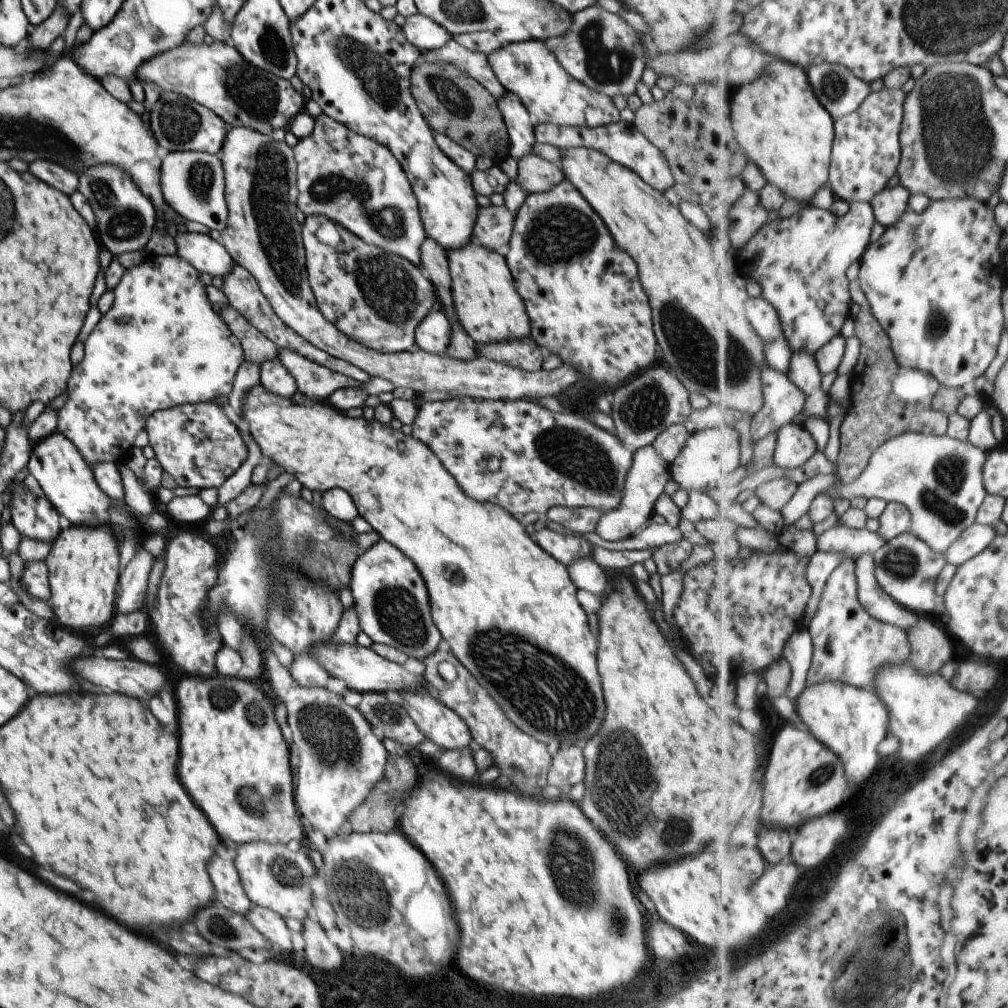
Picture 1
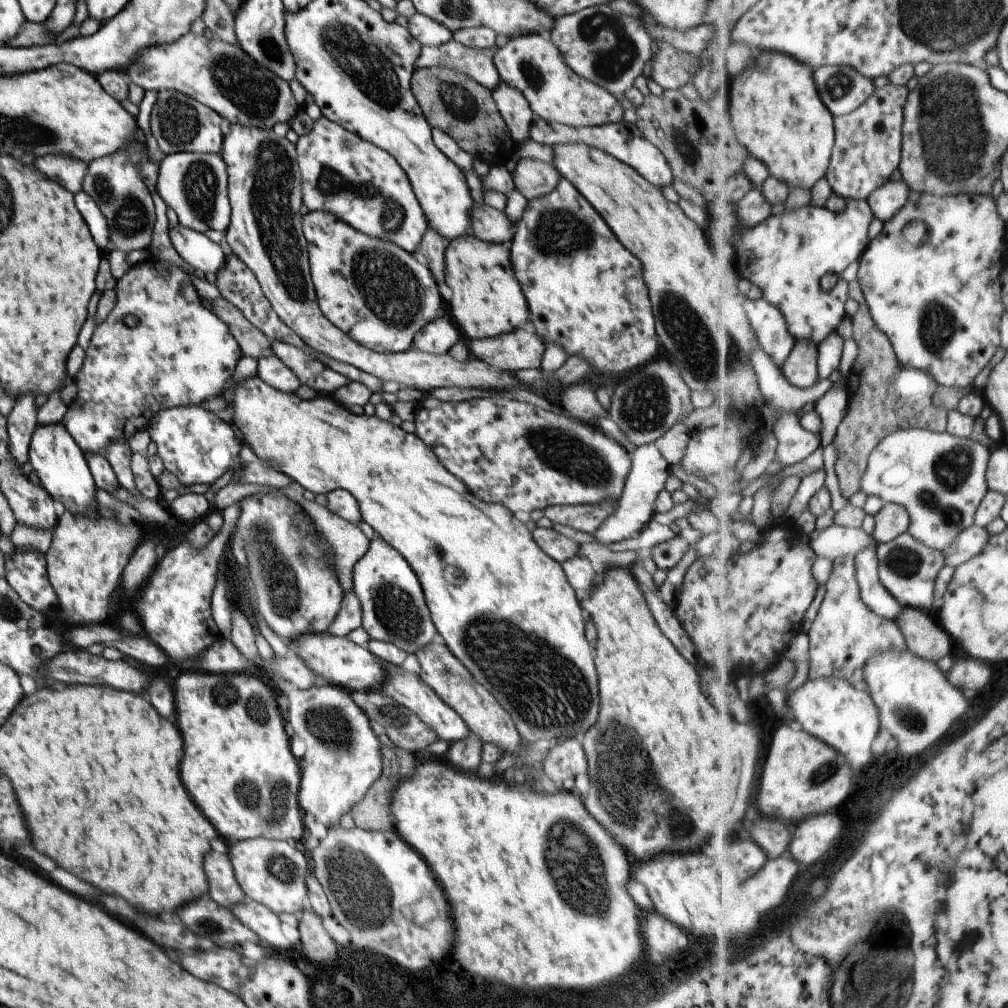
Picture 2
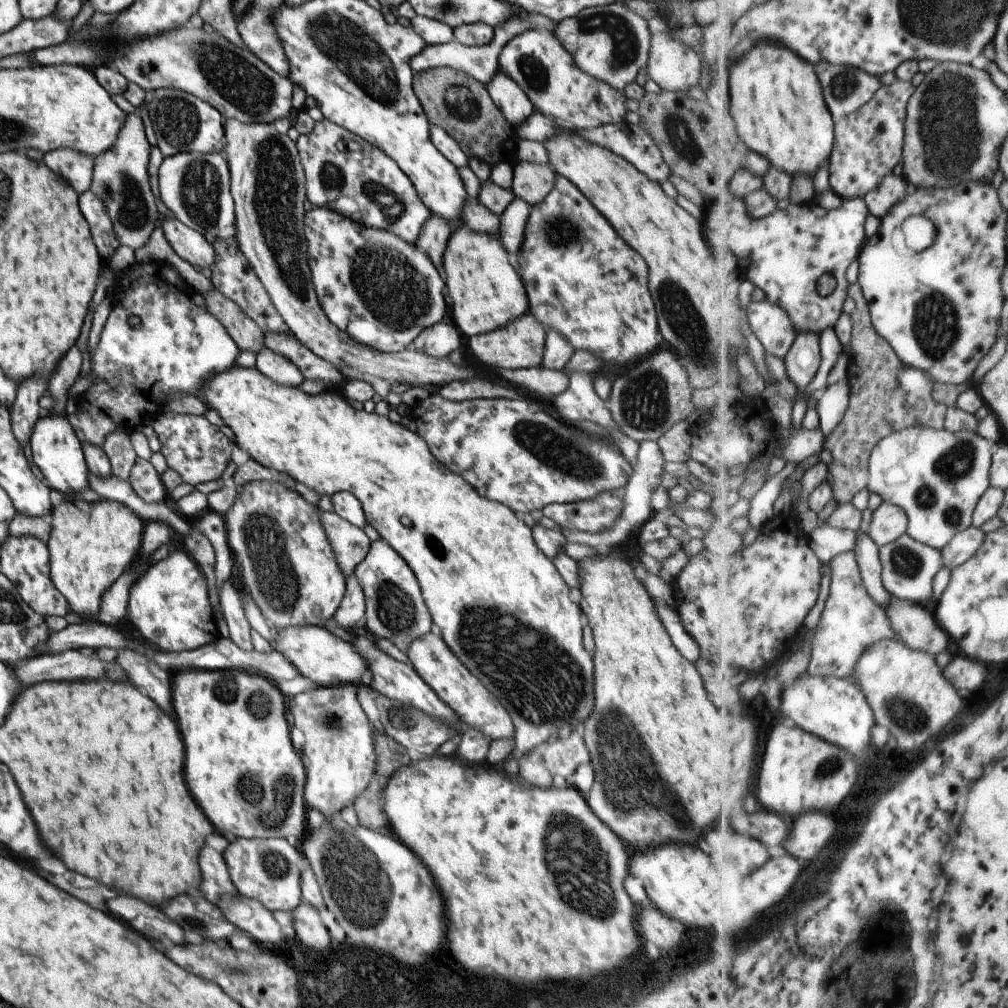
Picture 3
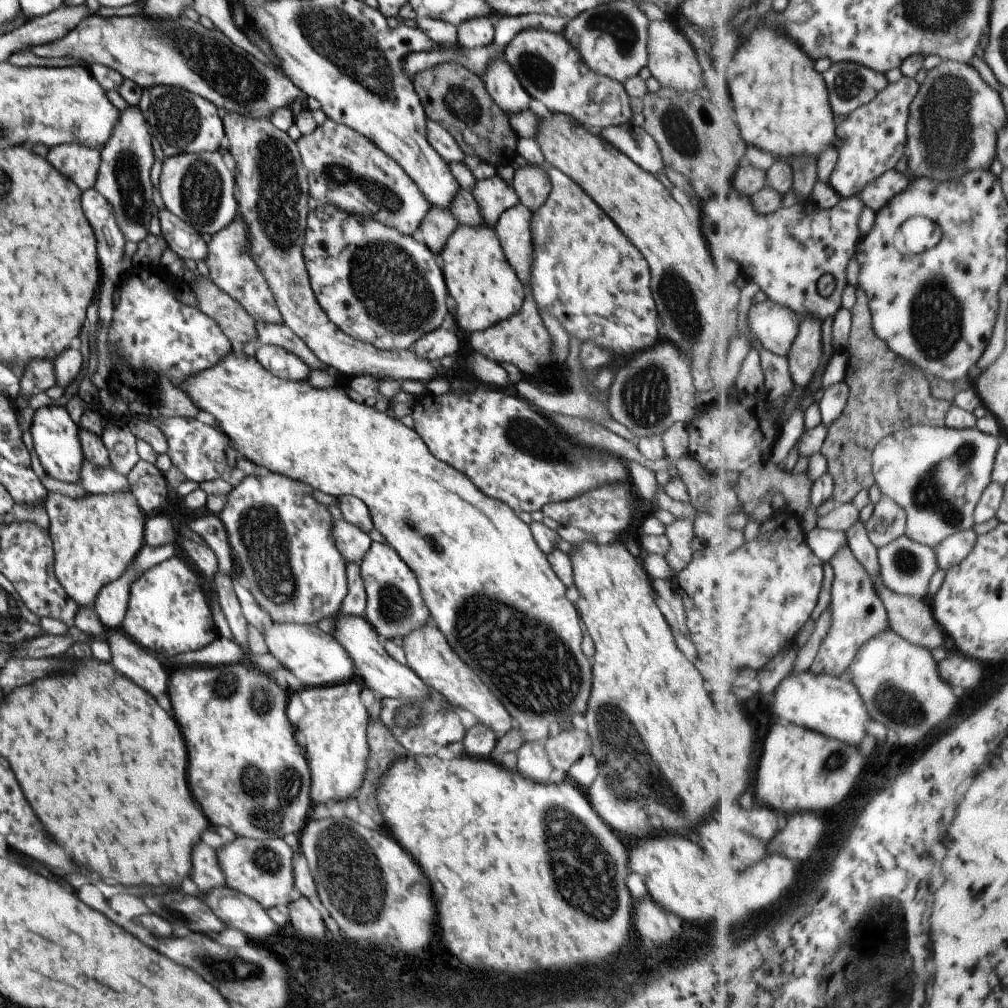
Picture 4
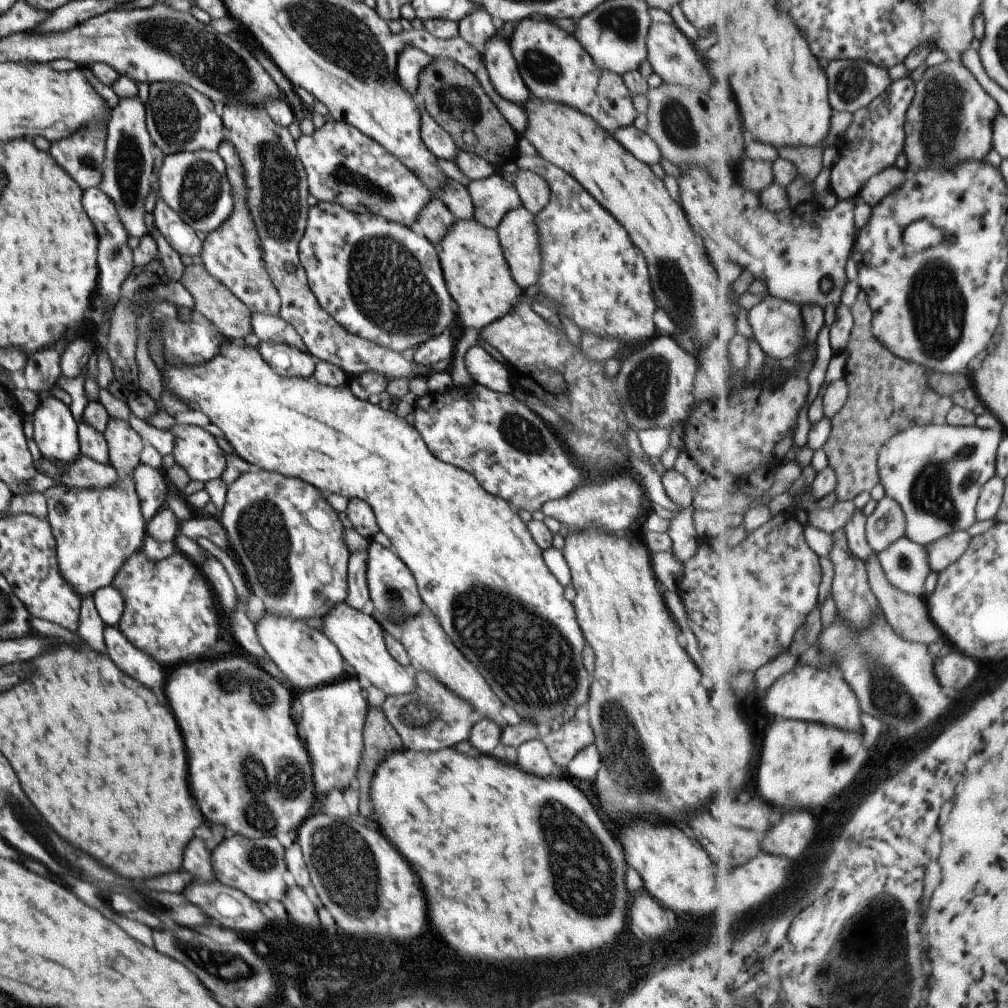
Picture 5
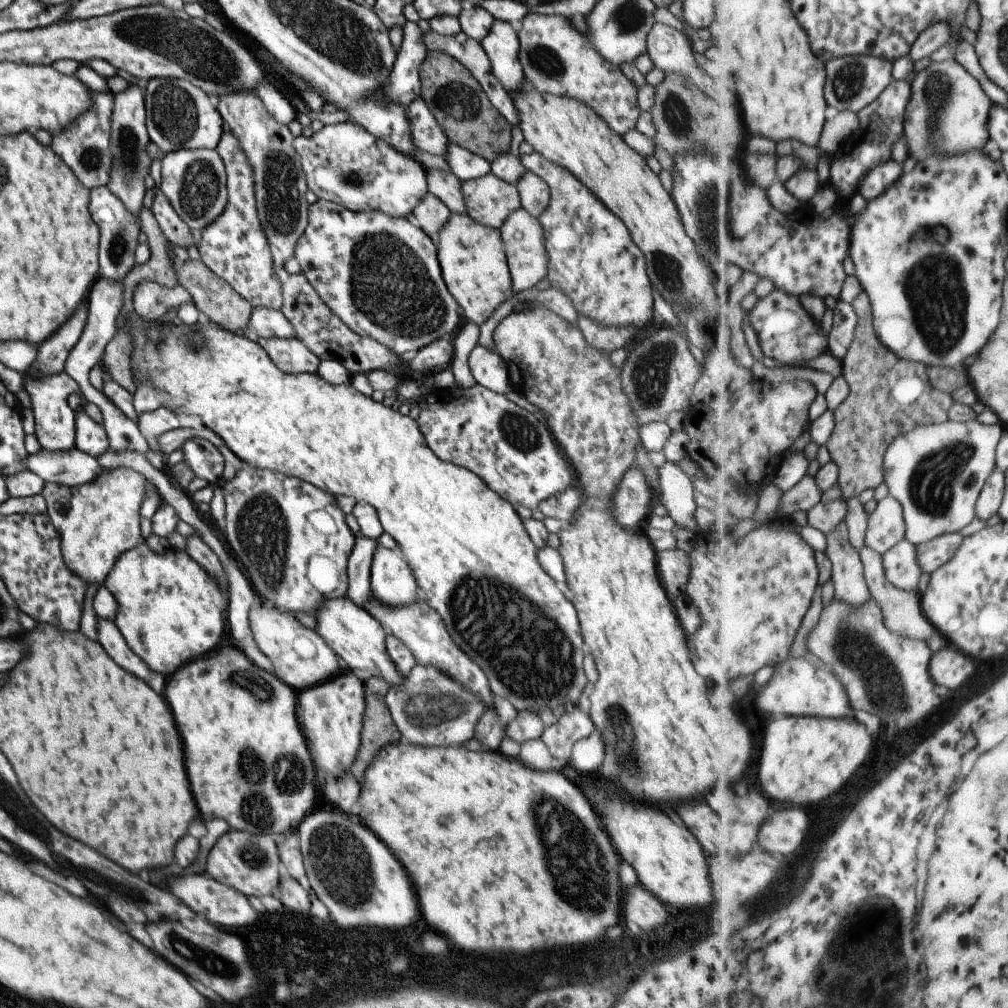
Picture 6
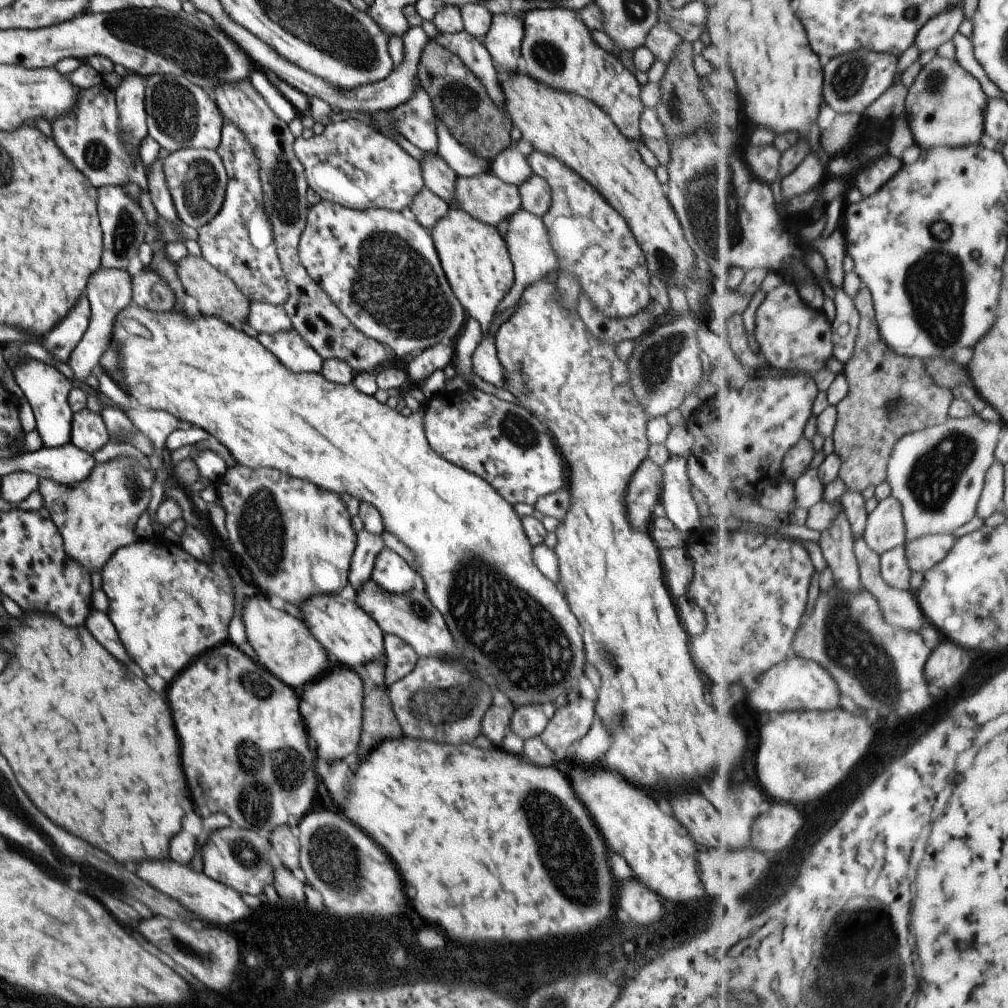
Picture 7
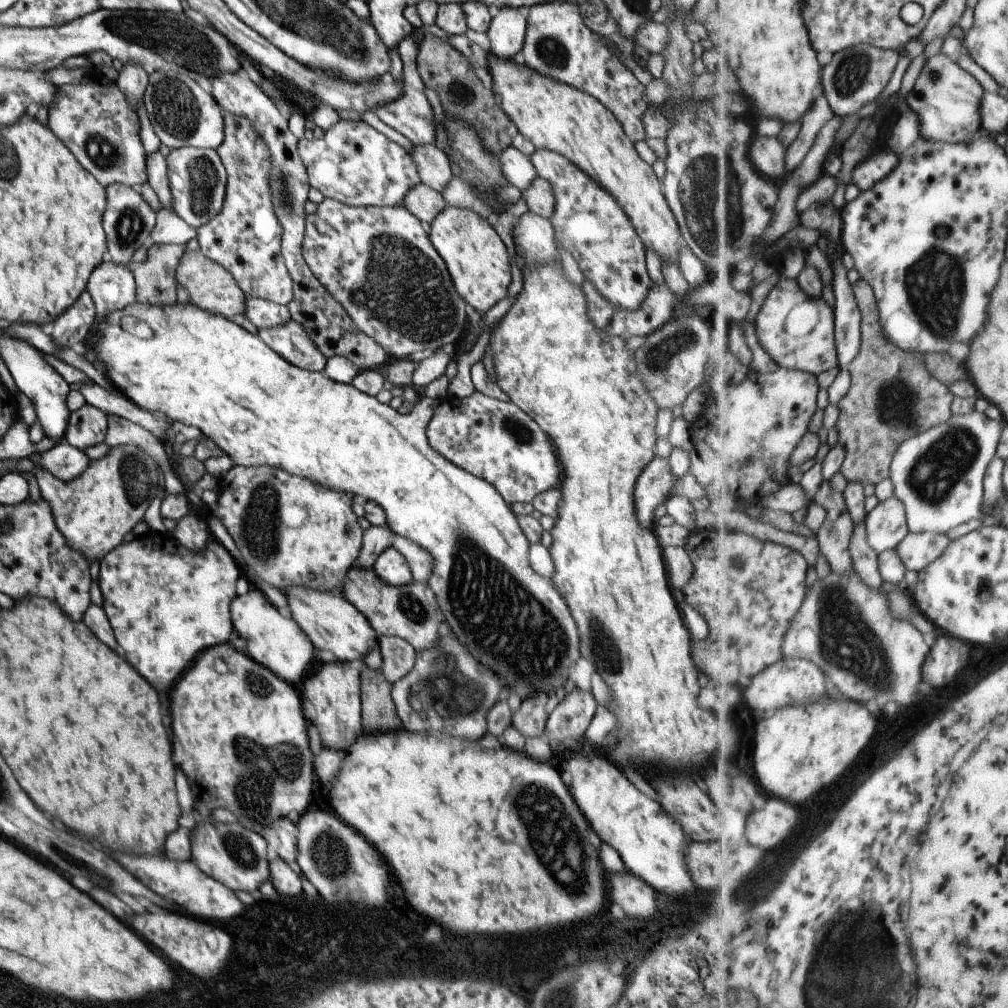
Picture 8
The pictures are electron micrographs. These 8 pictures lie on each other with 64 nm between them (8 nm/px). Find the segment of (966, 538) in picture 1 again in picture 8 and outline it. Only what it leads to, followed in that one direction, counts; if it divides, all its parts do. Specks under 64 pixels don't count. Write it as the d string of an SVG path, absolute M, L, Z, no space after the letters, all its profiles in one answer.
M910 532L895 550L899 552L899 558L903 560L907 570L919 573L935 562L949 548L951 541L951 538L943 533Z

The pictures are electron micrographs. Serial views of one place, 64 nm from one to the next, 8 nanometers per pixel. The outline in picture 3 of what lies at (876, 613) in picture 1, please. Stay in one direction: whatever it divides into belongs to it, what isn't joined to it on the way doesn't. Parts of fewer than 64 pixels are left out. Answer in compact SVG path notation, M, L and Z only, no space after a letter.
M857 531L856 558L861 568L863 582L869 590L869 596L883 608L889 610L892 594L885 588L882 579L882 562L880 559L880 546L869 536L867 531Z

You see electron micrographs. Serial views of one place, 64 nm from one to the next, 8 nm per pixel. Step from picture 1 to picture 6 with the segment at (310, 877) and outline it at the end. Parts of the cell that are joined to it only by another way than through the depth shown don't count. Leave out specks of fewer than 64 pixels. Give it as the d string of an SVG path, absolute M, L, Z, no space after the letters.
M229 829L209 849L204 872L214 881L238 890L243 896L276 895L279 884L277 845L269 835L255 836L249 832Z

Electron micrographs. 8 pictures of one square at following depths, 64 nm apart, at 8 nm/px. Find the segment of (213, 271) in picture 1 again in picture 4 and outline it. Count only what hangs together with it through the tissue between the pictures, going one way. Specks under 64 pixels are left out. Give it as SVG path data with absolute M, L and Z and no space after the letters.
M167 208L155 209L159 222L160 235L165 244L184 260L205 260L207 245L190 226L171 214Z

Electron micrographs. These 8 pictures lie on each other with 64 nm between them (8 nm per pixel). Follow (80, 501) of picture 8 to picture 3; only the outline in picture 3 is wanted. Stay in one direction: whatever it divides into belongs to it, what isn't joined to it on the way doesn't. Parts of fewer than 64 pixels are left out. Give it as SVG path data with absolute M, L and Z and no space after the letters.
M102 497L91 504L61 498L57 506L51 506L49 516L49 578L67 600L71 613L83 620L95 619L101 594L138 556L145 522L127 504Z

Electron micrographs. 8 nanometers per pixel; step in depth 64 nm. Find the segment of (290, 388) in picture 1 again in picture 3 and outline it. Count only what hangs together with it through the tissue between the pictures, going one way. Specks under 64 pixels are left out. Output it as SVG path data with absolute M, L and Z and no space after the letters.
M266 347L255 354L255 367L275 384L298 387L304 381L301 372L285 356Z

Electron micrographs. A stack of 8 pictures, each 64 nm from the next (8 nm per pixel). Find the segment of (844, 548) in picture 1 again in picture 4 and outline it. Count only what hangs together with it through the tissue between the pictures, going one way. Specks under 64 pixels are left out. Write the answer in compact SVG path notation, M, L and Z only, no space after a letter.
M815 527L807 534L809 547L825 564L830 564L835 554L850 544L847 531Z

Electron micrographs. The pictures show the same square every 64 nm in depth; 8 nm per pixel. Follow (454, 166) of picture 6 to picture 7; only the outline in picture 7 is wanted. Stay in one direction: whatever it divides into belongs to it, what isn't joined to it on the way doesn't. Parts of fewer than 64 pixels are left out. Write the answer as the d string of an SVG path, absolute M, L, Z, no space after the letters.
M435 116L435 134L437 134L437 154L453 170L455 176L476 177L479 172L487 172L488 161L470 153L449 134L447 126Z

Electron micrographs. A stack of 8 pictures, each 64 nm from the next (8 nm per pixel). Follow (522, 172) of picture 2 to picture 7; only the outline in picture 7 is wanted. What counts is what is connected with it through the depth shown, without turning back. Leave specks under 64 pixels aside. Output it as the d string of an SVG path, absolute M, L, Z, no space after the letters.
M531 175L518 186L520 208L541 217L549 210L551 190L540 176Z

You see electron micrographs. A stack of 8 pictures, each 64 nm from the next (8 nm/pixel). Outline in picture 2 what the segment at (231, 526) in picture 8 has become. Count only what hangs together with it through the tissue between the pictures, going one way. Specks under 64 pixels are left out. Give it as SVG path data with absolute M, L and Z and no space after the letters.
M276 491L271 494L253 494L237 502L240 512L235 515L234 531L243 537L249 592L257 613L279 639L291 643L298 635L327 632L340 610L343 592L333 567L329 567L322 556L322 544L325 542L321 540L320 532L297 503L287 500Z

